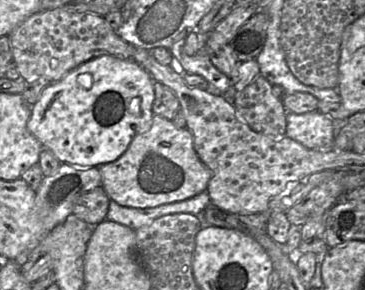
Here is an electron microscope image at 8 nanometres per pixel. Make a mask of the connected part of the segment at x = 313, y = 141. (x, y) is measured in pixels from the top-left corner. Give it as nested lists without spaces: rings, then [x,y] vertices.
[[[318,110],[304,114],[287,112],[285,136],[310,150],[332,151],[335,122]]]

